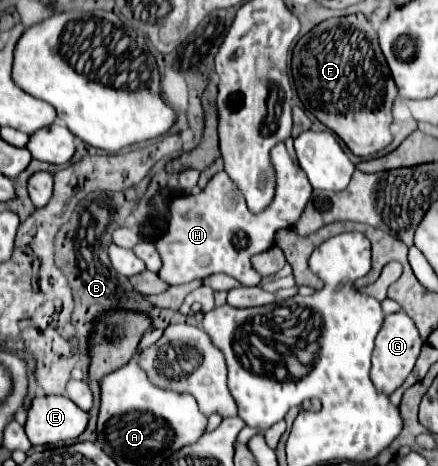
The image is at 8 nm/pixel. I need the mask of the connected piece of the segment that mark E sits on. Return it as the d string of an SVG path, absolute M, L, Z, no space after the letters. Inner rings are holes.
M36 396L24 424L34 446L76 440L88 424L88 414L66 396Z

